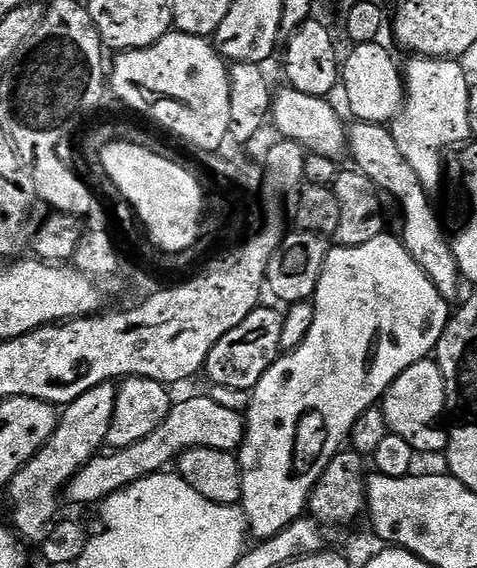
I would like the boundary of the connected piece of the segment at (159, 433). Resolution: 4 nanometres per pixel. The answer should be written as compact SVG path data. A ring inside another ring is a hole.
M187 397L184 401L176 400L171 406L169 415L145 439L133 443L124 449L111 449L100 452L77 475L65 490L66 500L75 505L95 505L107 500L109 495L137 483L154 473L164 472L174 466L179 456L187 449L209 447L217 451L235 453L243 443L245 436L245 417L242 412L230 409L211 397Z

